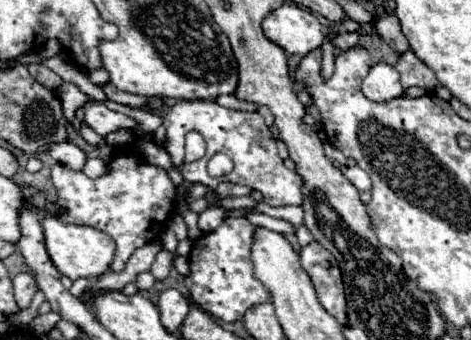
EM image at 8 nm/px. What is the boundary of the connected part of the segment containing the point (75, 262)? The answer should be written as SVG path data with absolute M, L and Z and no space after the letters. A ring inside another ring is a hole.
M52 215L42 217L42 229L50 261L62 275L70 279L80 279L80 277L90 279L90 277L100 277L110 267L110 261L114 257L114 239L110 235L88 225L64 223Z

